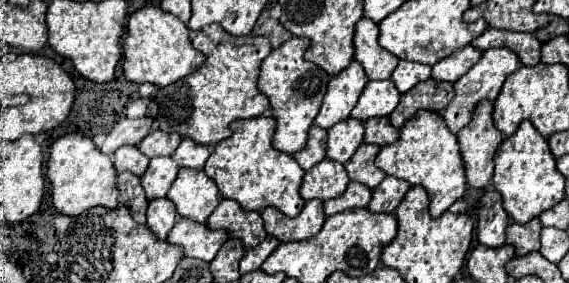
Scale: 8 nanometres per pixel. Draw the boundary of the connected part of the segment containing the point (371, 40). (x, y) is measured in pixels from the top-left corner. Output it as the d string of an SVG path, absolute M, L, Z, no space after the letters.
M363 17L355 25L355 37L353 37L355 61L363 65L367 79L389 79L399 59L389 51L385 51L377 43L377 37L379 37L379 25Z

